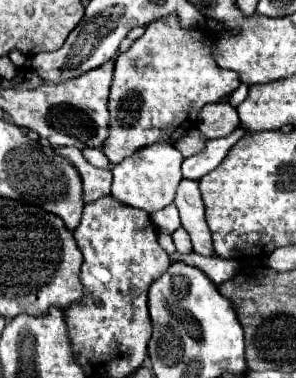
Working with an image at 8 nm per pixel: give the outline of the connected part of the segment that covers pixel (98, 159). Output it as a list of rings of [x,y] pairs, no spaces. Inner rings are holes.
[[[88,147],[88,149],[84,149],[82,153],[84,153],[84,157],[88,159],[90,165],[94,165],[94,167],[102,167],[102,169],[112,169],[112,165],[110,165],[108,157],[104,157],[104,151],[102,151],[102,149]]]

